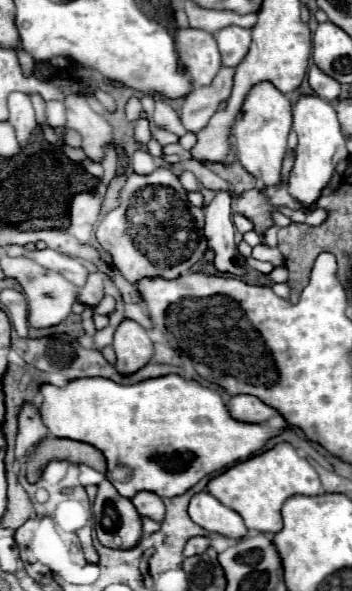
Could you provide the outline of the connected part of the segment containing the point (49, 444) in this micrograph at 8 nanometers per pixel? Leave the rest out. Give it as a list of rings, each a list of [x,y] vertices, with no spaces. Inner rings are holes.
[[[47,437],[43,439],[31,453],[29,453],[29,467],[27,467],[27,479],[35,483],[41,477],[41,471],[49,461],[71,461],[71,463],[83,463],[93,467],[99,473],[105,473],[105,457],[99,449],[87,443],[71,441],[71,439],[57,439]]]

